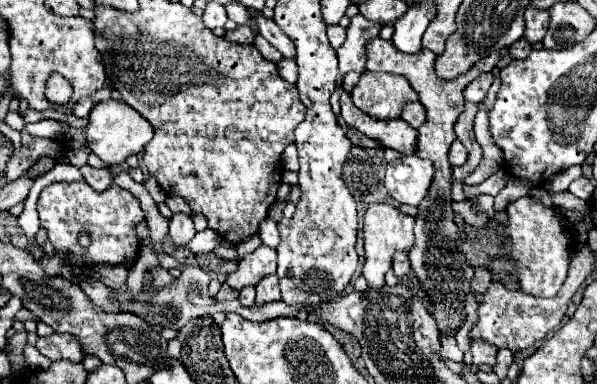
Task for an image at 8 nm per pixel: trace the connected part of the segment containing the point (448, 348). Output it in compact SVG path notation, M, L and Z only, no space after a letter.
M450 329L448 333L444 333L440 337L440 343L442 343L442 351L440 351L440 357L442 359L452 359L452 361L462 361L462 351L456 347L456 329Z

